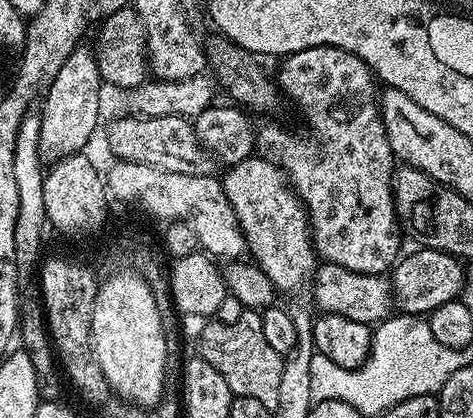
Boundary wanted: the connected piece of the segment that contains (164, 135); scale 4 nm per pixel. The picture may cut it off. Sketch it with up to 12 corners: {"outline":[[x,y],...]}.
{"outline":[[186,116],[115,120],[118,160],[214,174]]}

